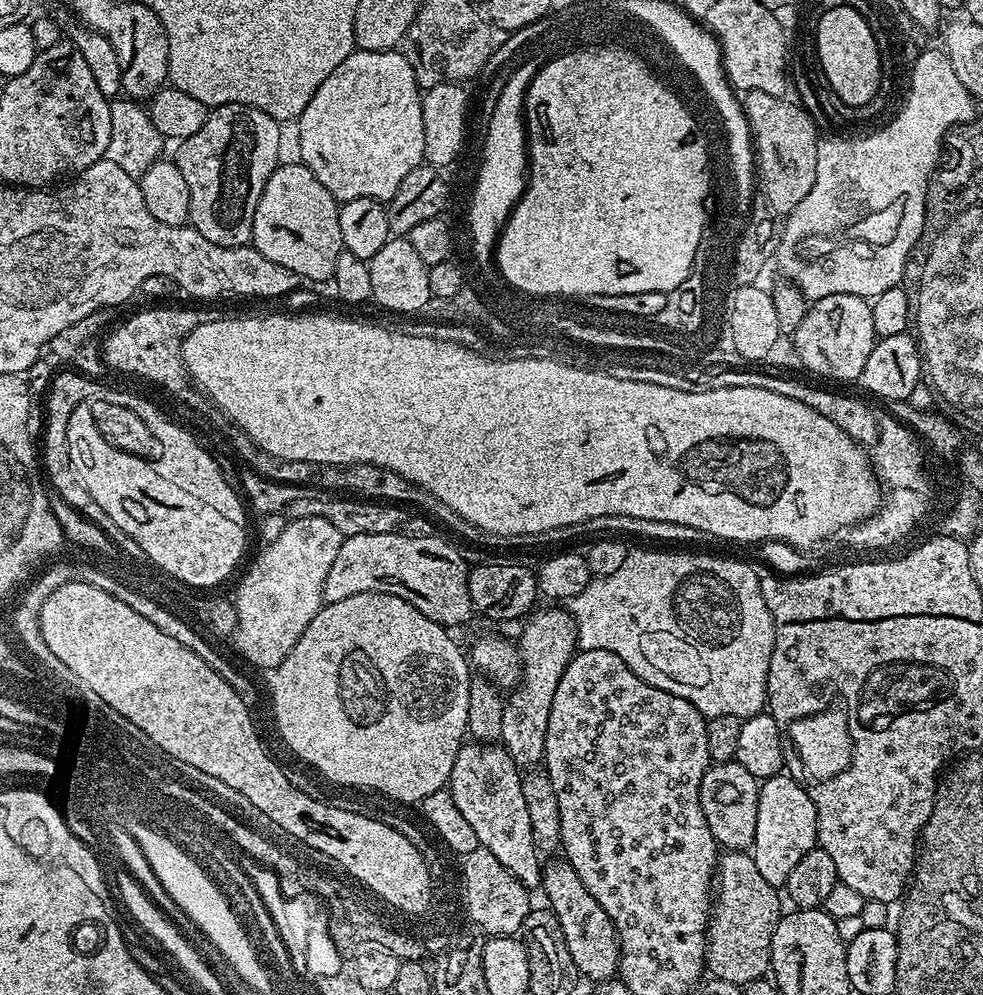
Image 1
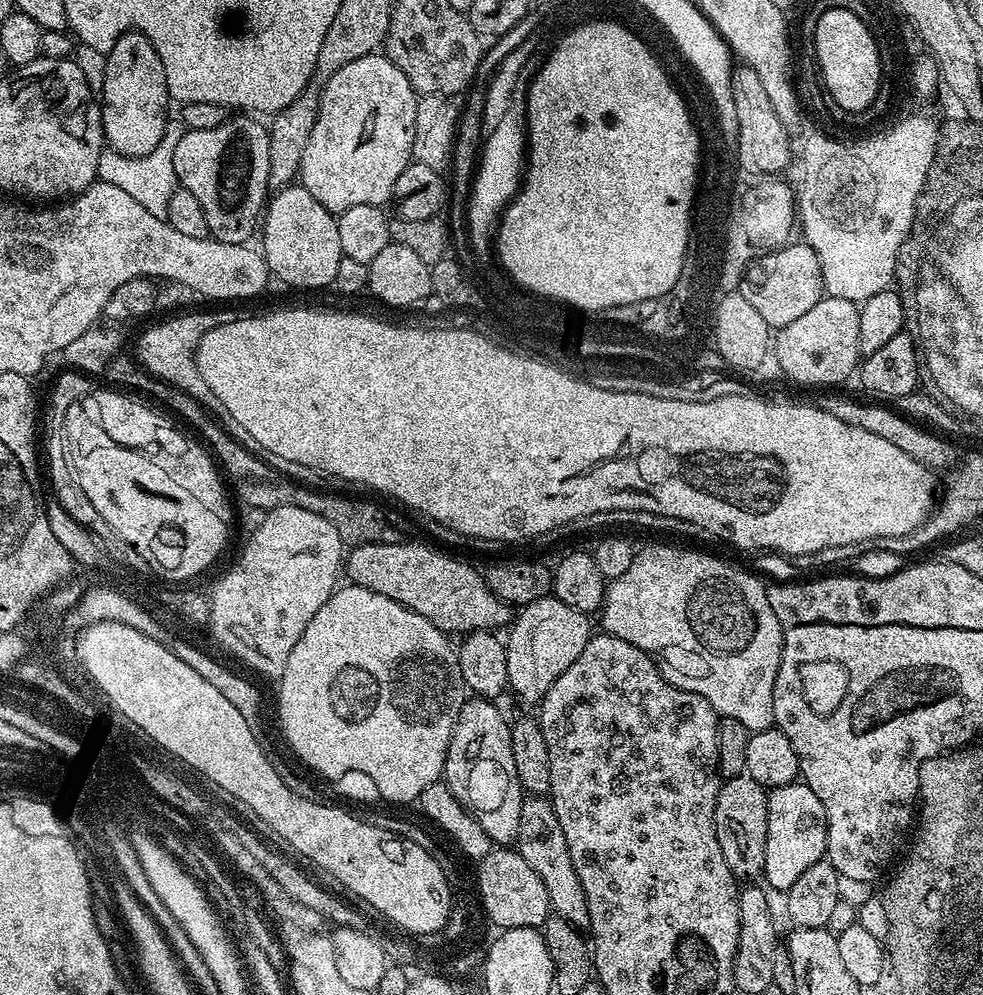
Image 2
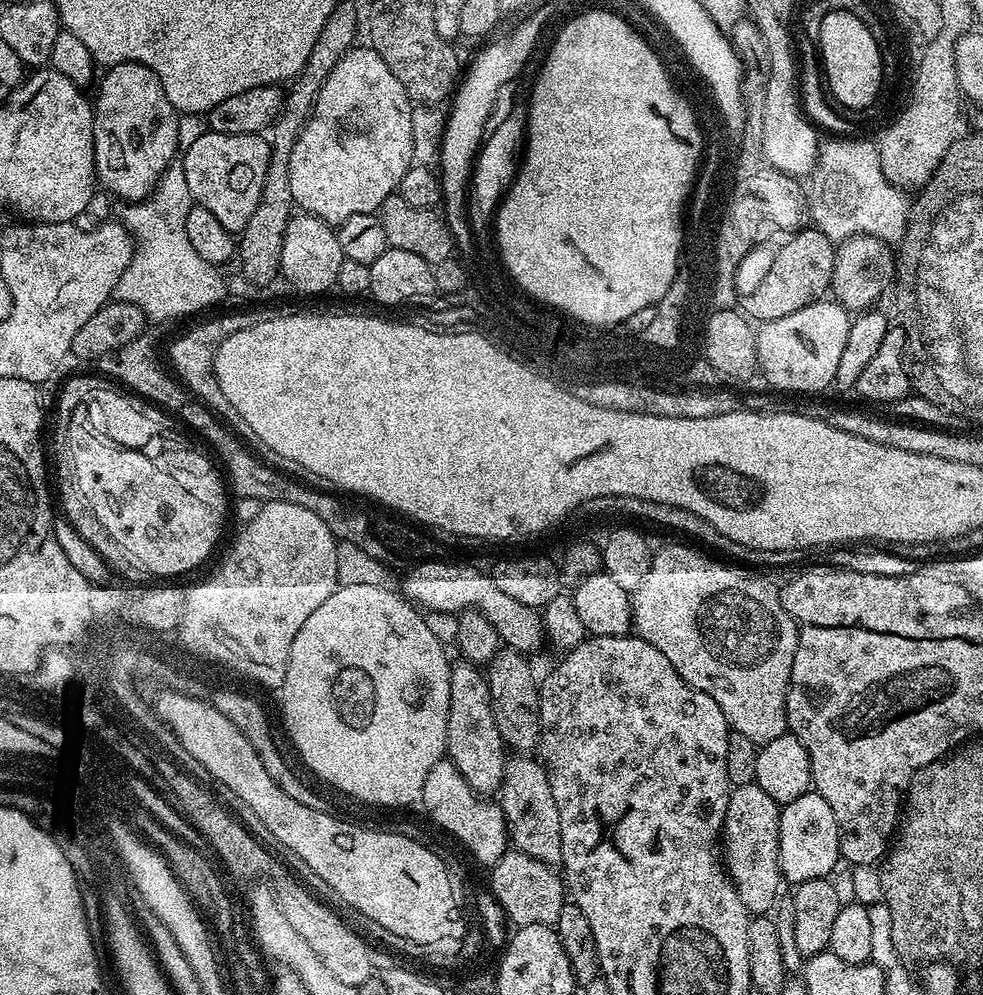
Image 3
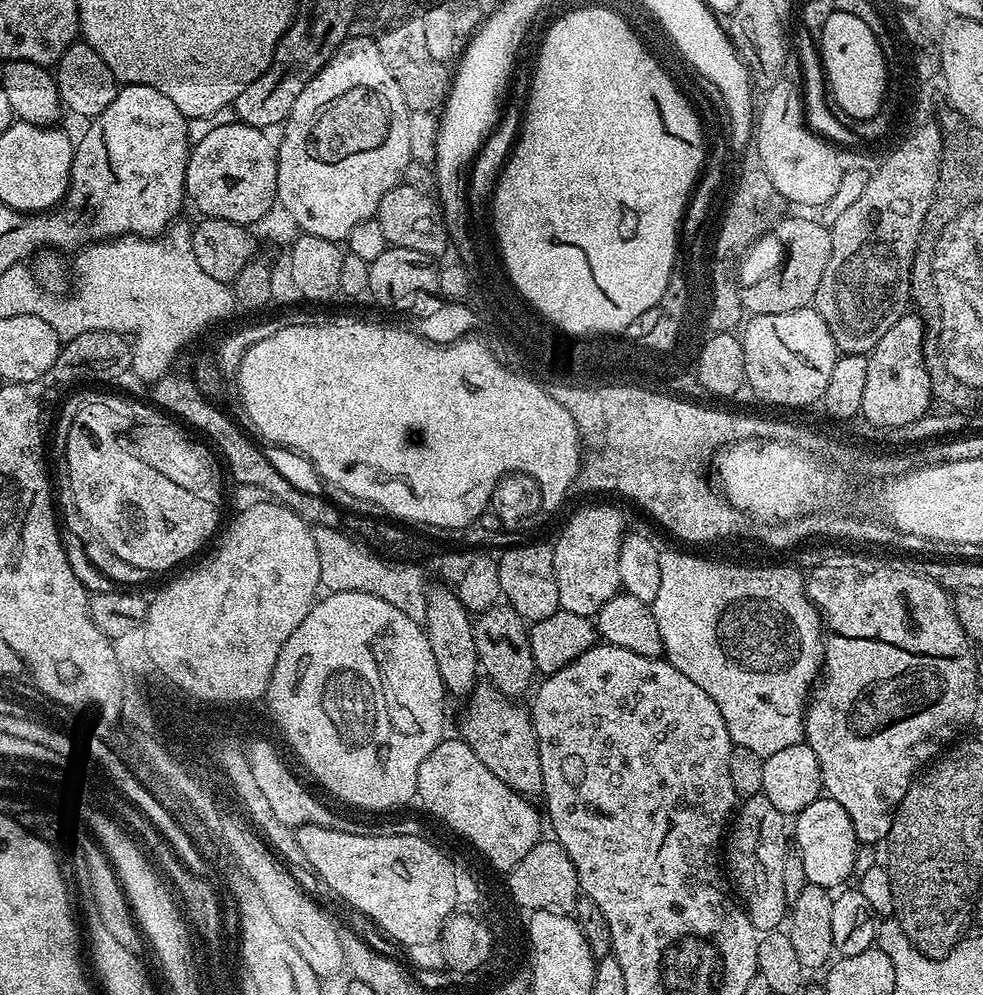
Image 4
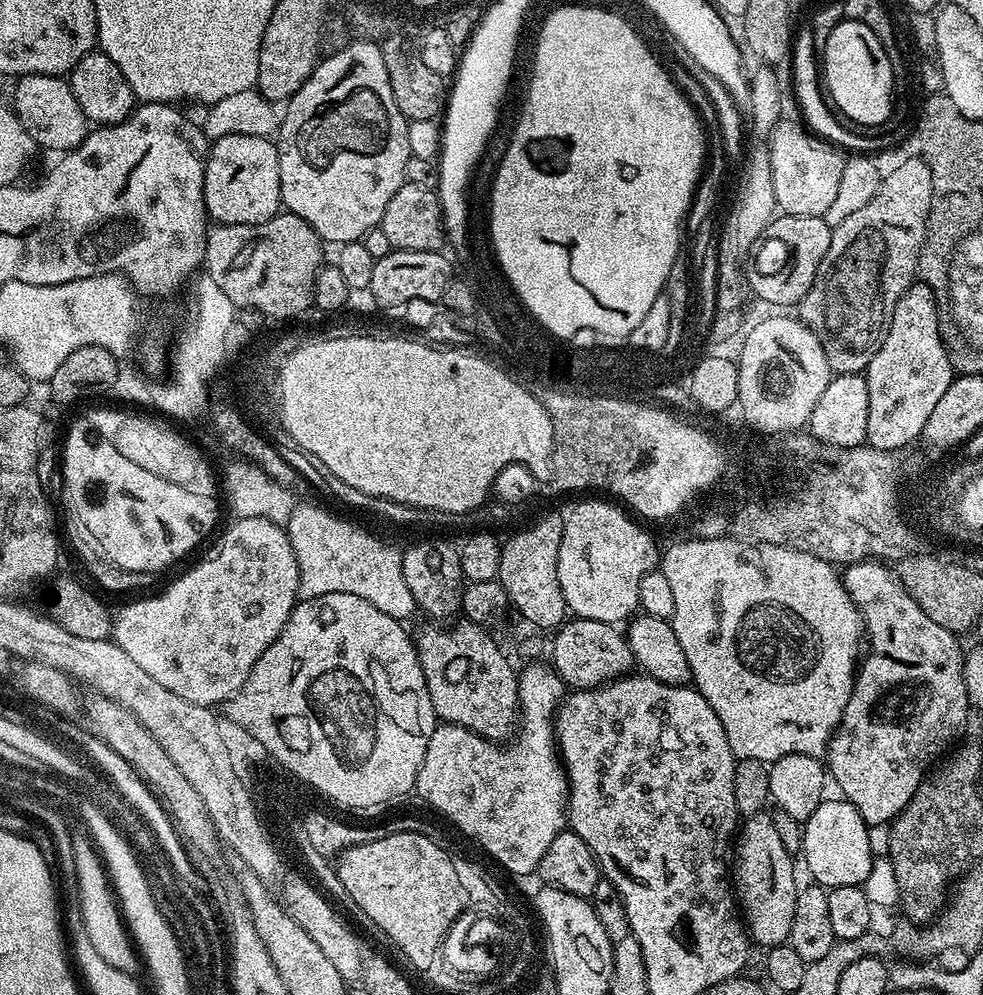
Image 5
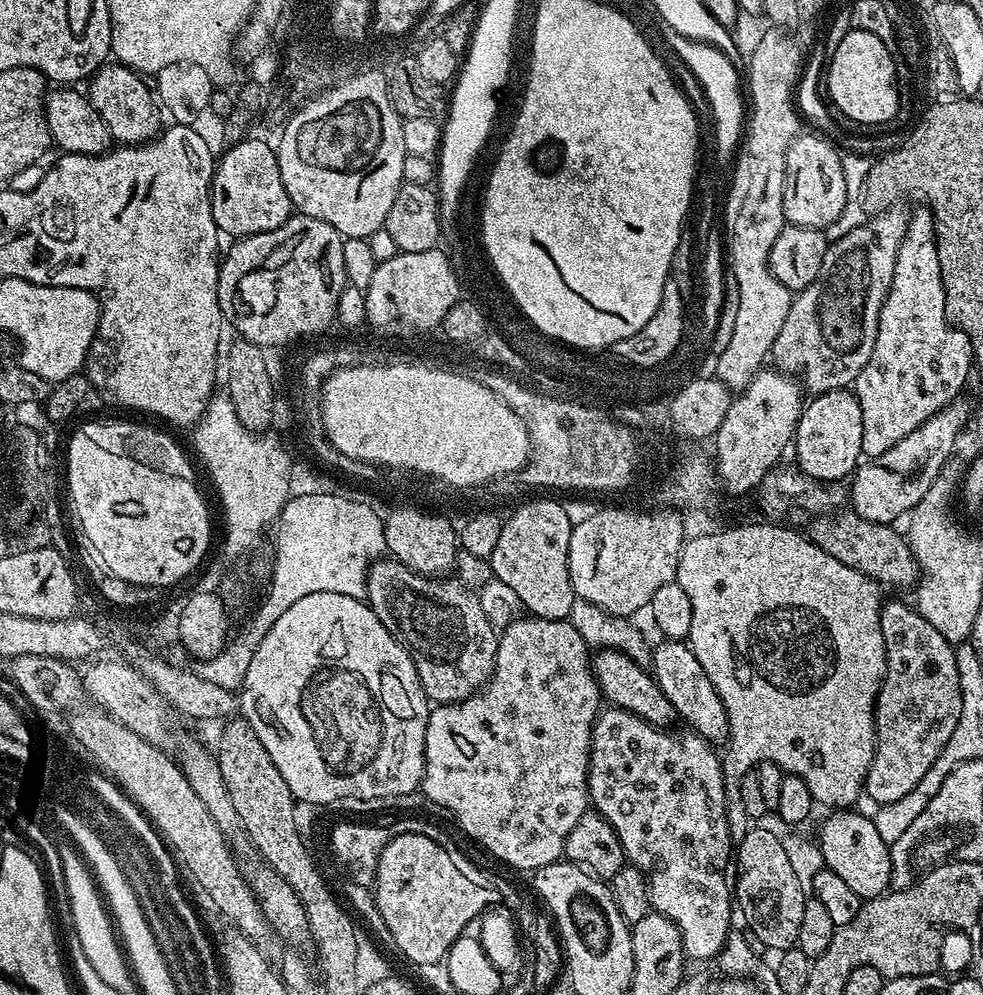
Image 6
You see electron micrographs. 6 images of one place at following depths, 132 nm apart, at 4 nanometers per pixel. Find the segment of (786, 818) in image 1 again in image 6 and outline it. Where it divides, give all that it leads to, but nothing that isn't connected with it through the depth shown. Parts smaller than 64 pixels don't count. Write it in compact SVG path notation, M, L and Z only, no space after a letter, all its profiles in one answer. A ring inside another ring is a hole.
M836 810L820 828L818 845L824 859L824 867L834 870L838 878L844 879L854 894L858 894L861 901L872 900L876 896L883 896L889 891L891 882L891 854L890 845L878 836L875 822L871 815L863 816L857 810Z

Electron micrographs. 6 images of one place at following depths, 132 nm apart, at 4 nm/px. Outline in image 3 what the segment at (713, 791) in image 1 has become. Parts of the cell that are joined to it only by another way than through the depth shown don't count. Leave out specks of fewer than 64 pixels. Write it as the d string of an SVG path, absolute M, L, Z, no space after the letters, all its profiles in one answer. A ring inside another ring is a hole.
M755 782L729 791L722 829L722 863L749 914L771 913L781 895L782 877L778 862L780 810L781 805L776 804L774 798L770 798L770 794Z

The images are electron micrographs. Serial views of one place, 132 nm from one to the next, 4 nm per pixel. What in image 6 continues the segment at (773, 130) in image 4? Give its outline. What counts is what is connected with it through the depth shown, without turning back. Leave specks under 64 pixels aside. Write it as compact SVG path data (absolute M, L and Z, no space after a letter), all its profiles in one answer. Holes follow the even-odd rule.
M801 134L786 154L784 179L784 219L789 224L827 230L842 214L846 203L846 177L843 174L841 153L823 135Z

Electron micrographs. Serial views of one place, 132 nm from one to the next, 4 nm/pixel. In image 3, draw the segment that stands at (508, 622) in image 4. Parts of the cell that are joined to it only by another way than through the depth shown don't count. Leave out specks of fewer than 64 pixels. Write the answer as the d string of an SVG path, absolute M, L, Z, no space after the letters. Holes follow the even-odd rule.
M509 651L507 655L508 657L504 655L497 656L495 659L489 661L489 664L487 665L486 668L487 684L488 684L488 689L490 690L490 698L491 698L491 712L494 714L495 725L498 726L498 732L501 738L503 738L505 745L509 749L511 749L513 753L528 754L531 753L533 749L535 749L539 745L539 739L540 739L540 692L539 692L538 678L536 680L534 672L531 666L527 662L527 660L529 659L525 655L513 651Z

